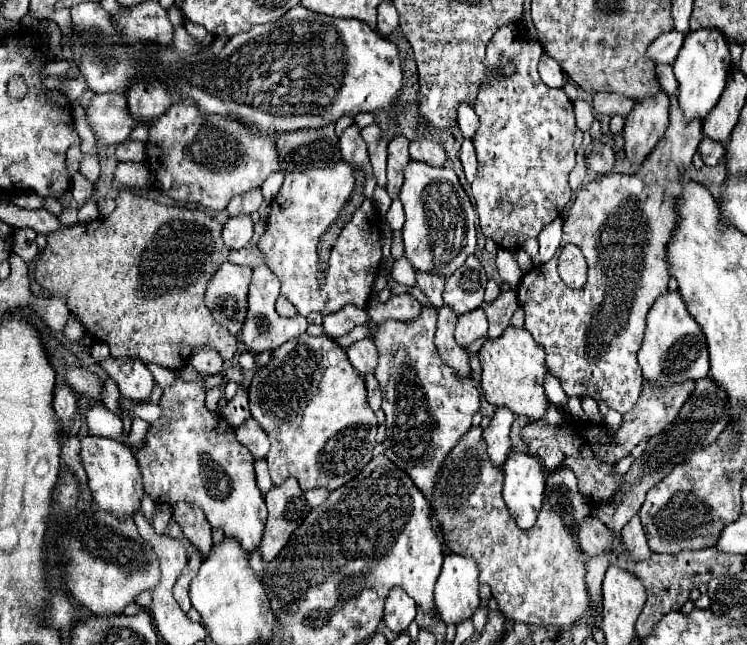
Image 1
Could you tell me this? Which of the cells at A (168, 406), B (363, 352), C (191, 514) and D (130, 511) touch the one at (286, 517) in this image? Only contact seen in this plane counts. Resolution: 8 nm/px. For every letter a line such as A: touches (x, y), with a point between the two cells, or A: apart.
A: touches (265, 520)
B: apart
C: apart
D: apart

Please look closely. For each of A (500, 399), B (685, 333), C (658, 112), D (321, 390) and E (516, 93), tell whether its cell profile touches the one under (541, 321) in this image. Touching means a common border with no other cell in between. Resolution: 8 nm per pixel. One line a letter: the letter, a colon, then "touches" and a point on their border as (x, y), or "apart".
A: touches (540, 346)
B: touches (644, 333)
C: touches (664, 131)
D: apart
E: touches (571, 199)

